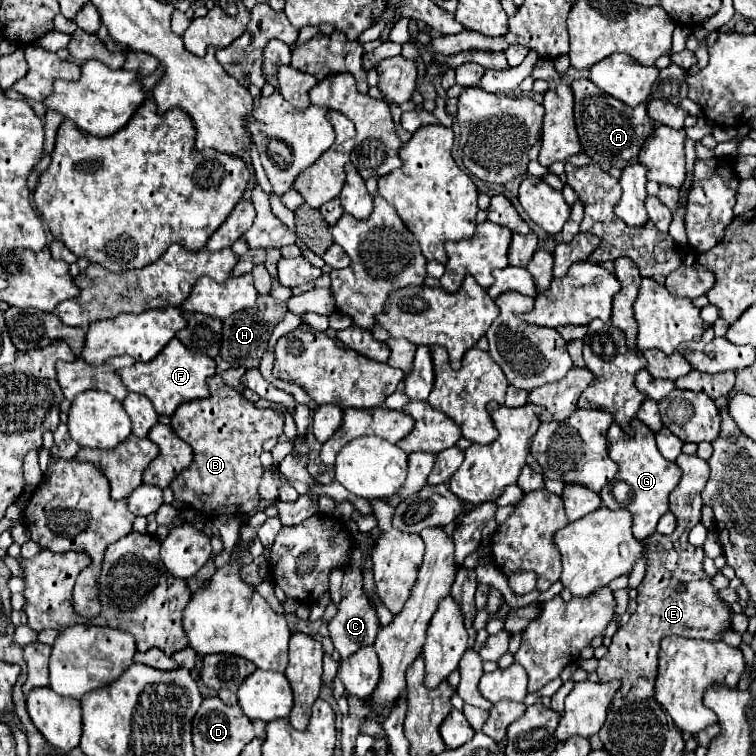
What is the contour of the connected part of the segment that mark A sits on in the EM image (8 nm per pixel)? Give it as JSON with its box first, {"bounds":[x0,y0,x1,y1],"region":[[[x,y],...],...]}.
{"bounds":[571,79,655,171],"region":[[[577,79],[571,83],[575,93],[575,123],[583,153],[603,171],[611,167],[625,169],[637,161],[641,145],[655,131],[655,121],[647,115],[647,103],[629,107],[623,101],[603,93],[593,81]]]}

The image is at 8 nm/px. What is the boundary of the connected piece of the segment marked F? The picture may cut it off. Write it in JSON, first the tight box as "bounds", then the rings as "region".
{"bounds":[119,339,217,417],"region":[[[171,339],[153,361],[135,363],[129,369],[121,369],[119,375],[129,391],[145,395],[153,403],[159,415],[171,417],[181,403],[187,403],[193,399],[205,399],[209,395],[207,377],[215,375],[215,369],[217,369],[215,359],[189,351],[179,339]]]}

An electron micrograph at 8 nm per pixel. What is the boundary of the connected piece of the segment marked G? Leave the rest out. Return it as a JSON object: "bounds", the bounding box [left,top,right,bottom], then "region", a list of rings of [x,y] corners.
{"bounds":[601,419,681,541],"region":[[[639,419],[631,421],[633,435],[627,435],[621,431],[619,425],[611,425],[607,431],[609,441],[609,457],[617,463],[617,475],[613,479],[613,485],[607,485],[601,489],[603,505],[609,509],[627,509],[633,515],[633,535],[635,539],[643,541],[645,537],[653,535],[657,521],[669,511],[669,493],[673,487],[677,487],[681,479],[681,469],[667,461],[657,445],[655,445],[655,433],[645,427]]]}

